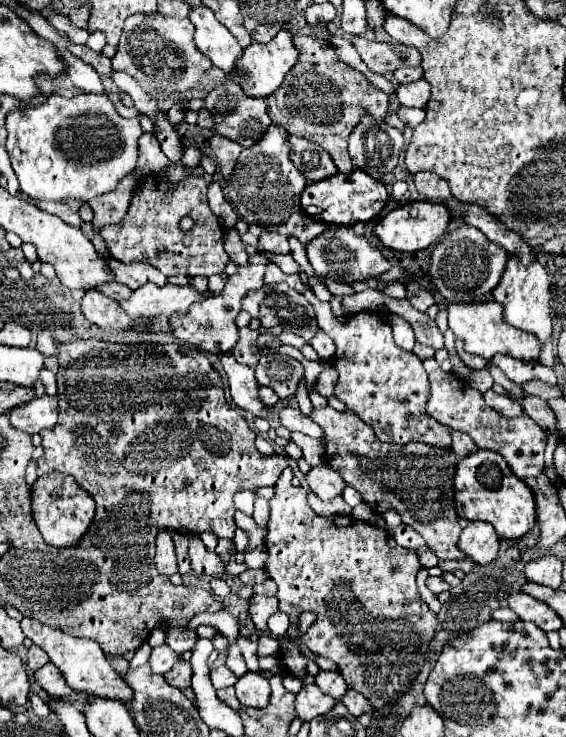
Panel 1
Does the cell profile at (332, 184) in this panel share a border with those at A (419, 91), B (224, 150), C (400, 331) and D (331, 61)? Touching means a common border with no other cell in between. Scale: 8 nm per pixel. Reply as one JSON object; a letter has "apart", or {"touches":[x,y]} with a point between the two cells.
{"A":"apart","B":"apart","C":"apart","D":{"touches":[345,172]}}

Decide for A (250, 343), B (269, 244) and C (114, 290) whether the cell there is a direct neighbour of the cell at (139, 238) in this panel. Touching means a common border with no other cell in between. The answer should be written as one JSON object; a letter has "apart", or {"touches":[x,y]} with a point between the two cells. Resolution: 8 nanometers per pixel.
{"A":"apart","B":"apart","C":"apart"}

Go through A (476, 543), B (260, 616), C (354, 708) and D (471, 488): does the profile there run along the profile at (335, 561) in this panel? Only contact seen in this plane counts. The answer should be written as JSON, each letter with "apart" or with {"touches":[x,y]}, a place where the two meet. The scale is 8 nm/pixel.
{"A":"apart","B":{"touches":[277,602]},"C":{"touches":[363,695]},"D":"apart"}

